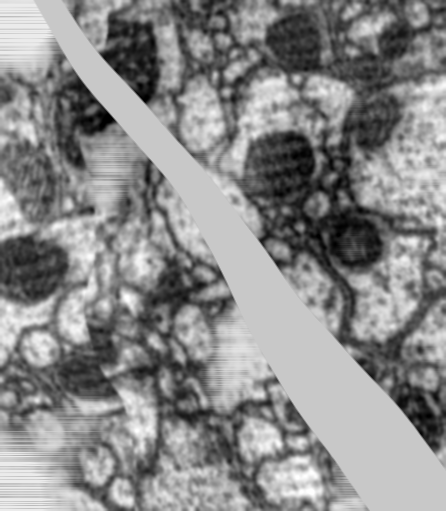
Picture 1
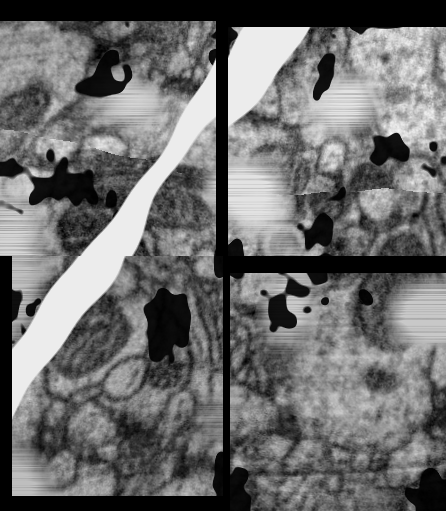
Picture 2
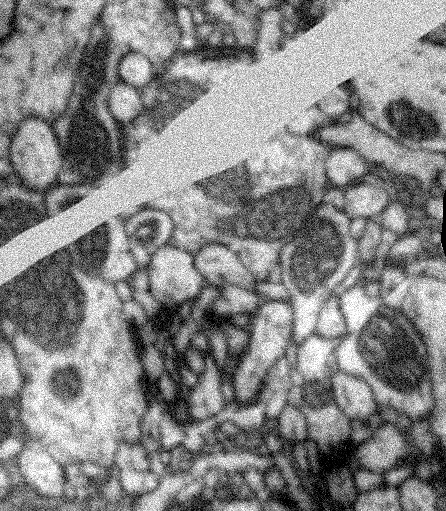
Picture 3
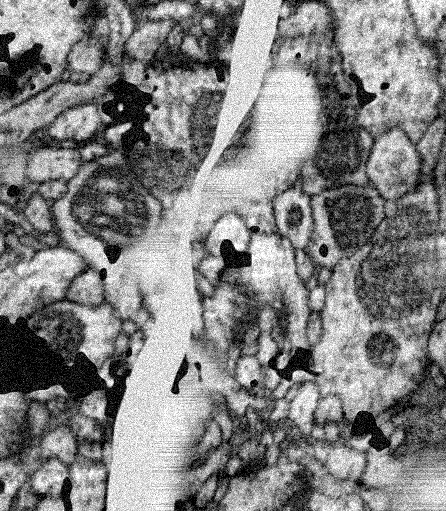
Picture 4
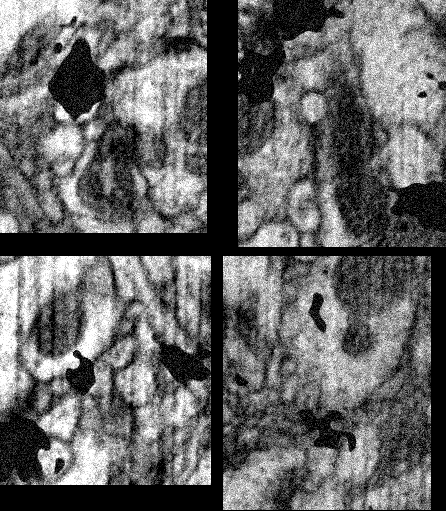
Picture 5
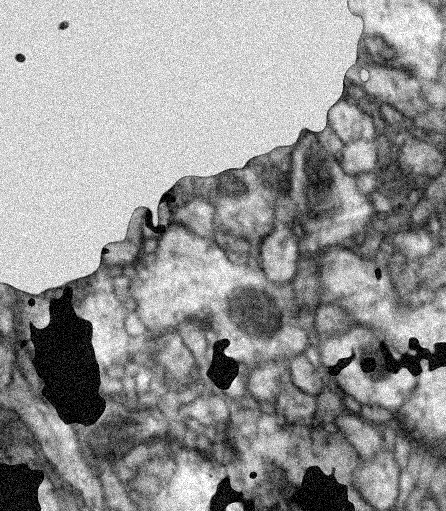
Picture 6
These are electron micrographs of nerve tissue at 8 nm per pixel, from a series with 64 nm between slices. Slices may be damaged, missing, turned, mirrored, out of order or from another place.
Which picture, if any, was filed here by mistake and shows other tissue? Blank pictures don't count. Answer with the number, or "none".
1

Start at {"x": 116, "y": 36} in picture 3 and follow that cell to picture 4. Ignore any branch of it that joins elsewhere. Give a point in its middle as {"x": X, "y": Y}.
{"x": 334, "y": 151}

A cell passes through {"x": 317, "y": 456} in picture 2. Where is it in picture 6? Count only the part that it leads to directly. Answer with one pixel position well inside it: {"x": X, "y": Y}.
{"x": 109, "y": 387}

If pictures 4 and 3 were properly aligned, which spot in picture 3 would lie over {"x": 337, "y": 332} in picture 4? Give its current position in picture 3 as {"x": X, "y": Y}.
{"x": 108, "y": 348}

